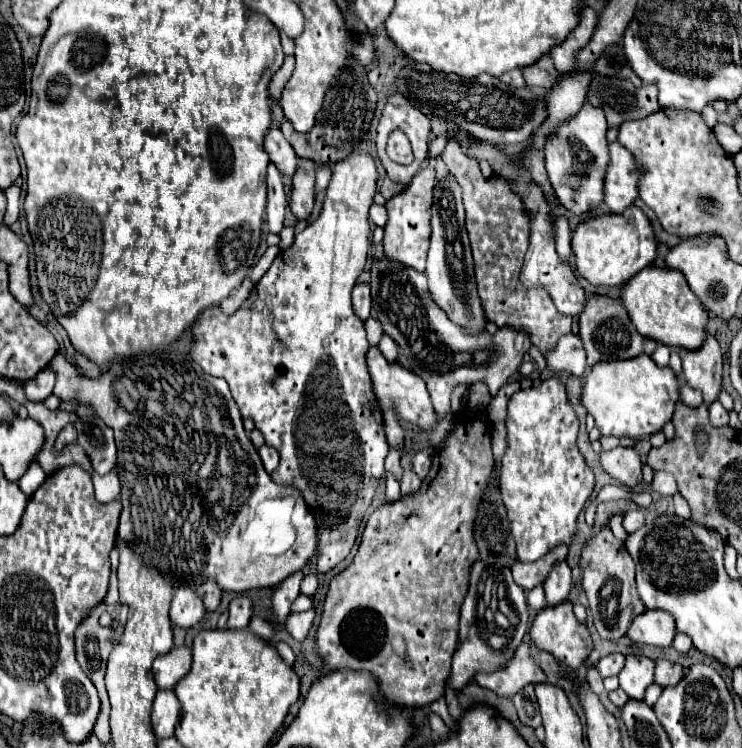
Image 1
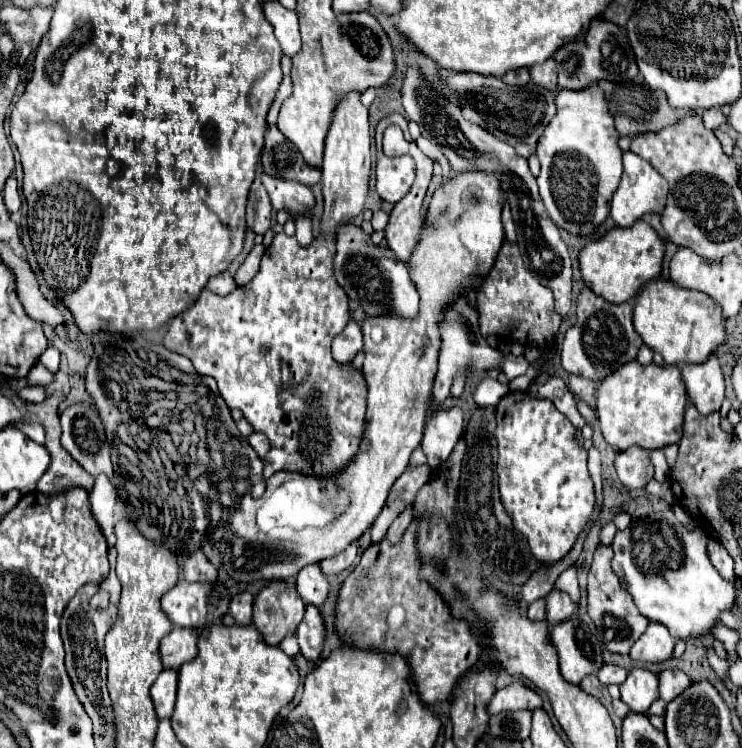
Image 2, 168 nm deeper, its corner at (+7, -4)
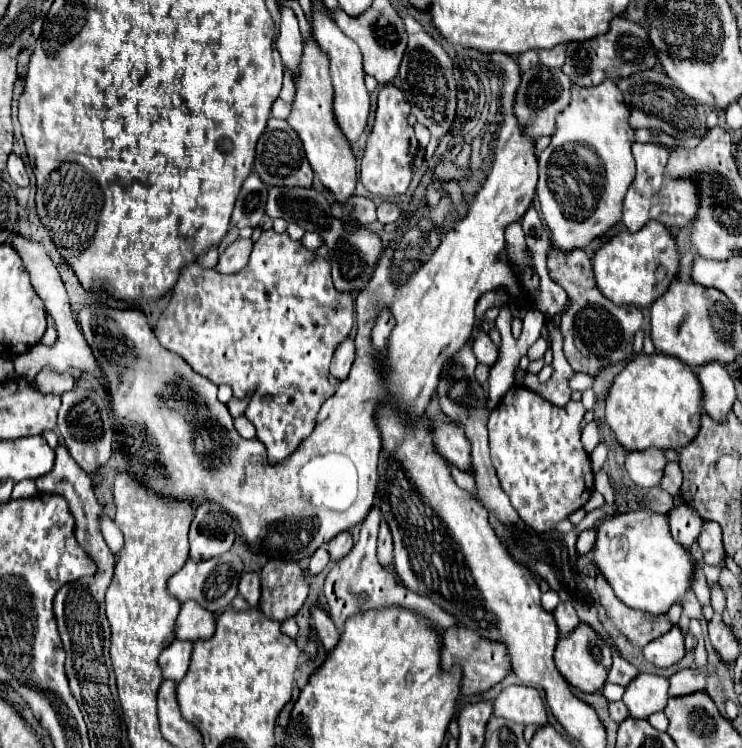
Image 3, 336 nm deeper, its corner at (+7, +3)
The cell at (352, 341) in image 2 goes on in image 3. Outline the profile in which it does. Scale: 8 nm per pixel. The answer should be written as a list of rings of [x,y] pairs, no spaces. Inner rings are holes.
[[[348,336],[348,338],[344,338],[344,340],[338,344],[338,348],[336,348],[334,356],[332,356],[330,374],[332,374],[334,378],[344,380],[344,378],[348,376],[348,372],[350,372],[352,362],[354,362],[354,344],[352,344],[352,336]]]

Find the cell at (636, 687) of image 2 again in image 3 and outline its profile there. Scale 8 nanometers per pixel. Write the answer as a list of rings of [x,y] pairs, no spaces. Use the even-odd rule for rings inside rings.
[[[638,674],[624,692],[624,704],[634,718],[648,718],[666,708],[668,678],[656,674]]]

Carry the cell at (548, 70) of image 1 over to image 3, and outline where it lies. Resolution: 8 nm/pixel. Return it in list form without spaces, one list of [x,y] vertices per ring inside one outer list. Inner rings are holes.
[[[560,44],[560,46],[556,46],[556,48],[552,48],[552,50],[544,50],[544,52],[538,52],[540,54],[540,64],[544,64],[544,66],[552,66],[552,68],[562,68],[562,64],[564,64],[564,50],[566,50],[566,46],[564,44]]]

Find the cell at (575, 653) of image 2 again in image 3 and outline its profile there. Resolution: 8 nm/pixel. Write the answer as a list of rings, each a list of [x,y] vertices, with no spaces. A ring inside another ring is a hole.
[[[580,622],[570,634],[566,634],[558,640],[556,668],[568,680],[568,684],[576,686],[578,690],[582,690],[582,692],[600,690],[606,682],[606,674],[608,674],[610,666],[612,666],[612,650],[610,650],[608,642],[596,630],[588,628],[588,624]]]

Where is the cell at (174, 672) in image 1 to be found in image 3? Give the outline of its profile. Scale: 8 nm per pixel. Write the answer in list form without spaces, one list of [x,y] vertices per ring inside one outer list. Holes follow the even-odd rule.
[[[186,602],[182,604],[182,610],[176,620],[176,640],[186,640],[186,642],[196,642],[196,640],[208,640],[214,632],[214,614],[200,608],[196,602]]]

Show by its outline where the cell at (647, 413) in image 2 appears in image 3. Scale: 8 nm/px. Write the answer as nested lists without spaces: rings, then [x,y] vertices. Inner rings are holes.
[[[638,354],[614,378],[606,396],[606,424],[626,450],[680,450],[698,432],[702,414],[700,382],[688,364],[666,354]]]

